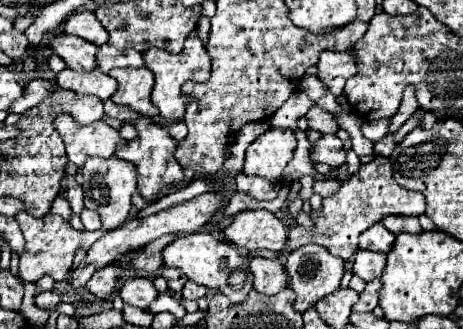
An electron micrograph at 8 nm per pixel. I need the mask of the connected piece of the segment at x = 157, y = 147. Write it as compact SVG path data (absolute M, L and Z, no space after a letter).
M138 116L132 120L132 126L138 132L138 138L128 140L124 146L120 146L116 150L116 156L128 162L134 162L138 166L138 192L148 198L148 200L156 200L156 196L168 188L174 182L182 182L184 180L184 172L180 168L180 164L174 158L174 148L176 148L176 140L168 134L168 128L154 122L148 116Z

